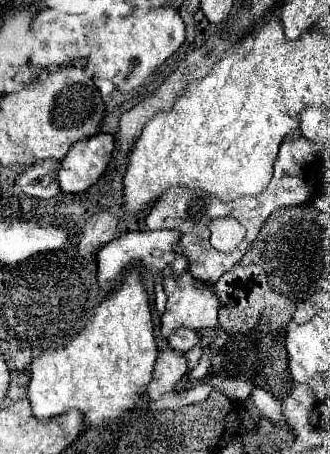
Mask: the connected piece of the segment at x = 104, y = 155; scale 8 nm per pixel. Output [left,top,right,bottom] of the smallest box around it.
[59,133,115,193]

